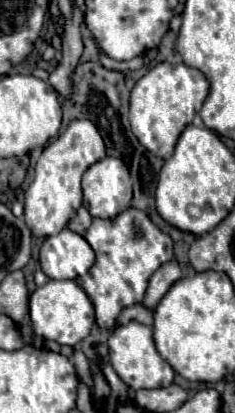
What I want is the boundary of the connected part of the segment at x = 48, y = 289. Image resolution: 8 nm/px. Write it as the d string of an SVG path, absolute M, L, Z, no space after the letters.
M48 281L30 295L30 319L36 335L74 347L94 325L94 307L76 281Z

